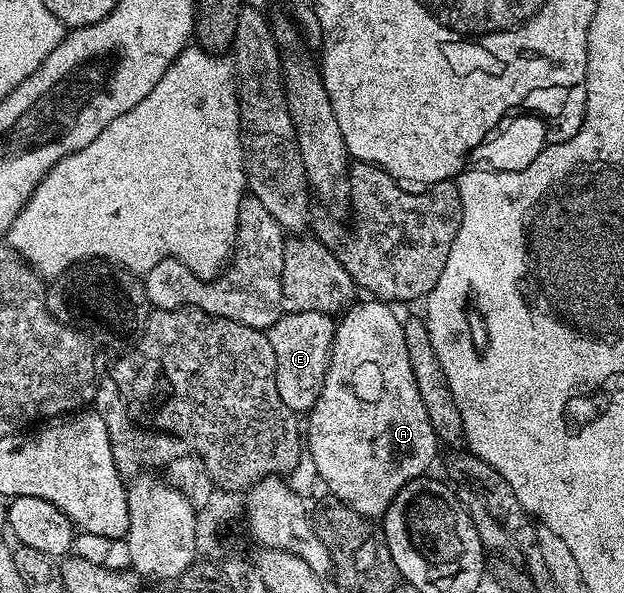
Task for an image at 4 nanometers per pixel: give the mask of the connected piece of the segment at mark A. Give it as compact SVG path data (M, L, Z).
M364 299L344 310L342 316L336 321L336 334L332 340L332 357L328 361L328 370L324 376L324 386L320 388L318 399L314 407L307 414L306 420L306 452L314 459L316 476L329 490L331 496L345 501L351 509L358 511L369 519L383 518L384 512L390 507L396 492L406 483L416 477L425 476L436 457L436 432L430 427L430 415L426 415L426 407L422 407L422 395L418 395L418 383L414 383L414 371L410 371L410 355L406 355L406 335L404 334L404 321L395 313L391 304L375 299Z

